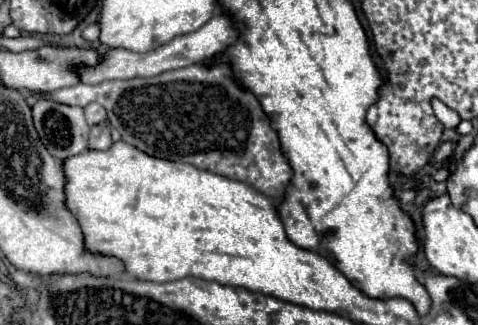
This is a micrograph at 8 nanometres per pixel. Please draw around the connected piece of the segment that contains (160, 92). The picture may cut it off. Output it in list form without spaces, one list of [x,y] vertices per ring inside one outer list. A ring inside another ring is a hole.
[[[198,63],[146,79],[136,77],[126,81],[104,81],[100,85],[78,83],[76,87],[66,87],[56,93],[50,93],[50,99],[78,107],[86,107],[96,99],[106,109],[108,121],[120,131],[122,141],[138,147],[140,151],[152,157],[190,163],[198,169],[242,181],[272,199],[282,199],[284,187],[292,177],[292,169],[280,151],[278,135],[270,127],[270,119],[264,115],[256,97],[232,81],[228,65],[208,67],[204,63]]]

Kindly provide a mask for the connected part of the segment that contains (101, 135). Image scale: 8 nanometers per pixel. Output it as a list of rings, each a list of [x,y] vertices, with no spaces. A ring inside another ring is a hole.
[[[94,125],[90,131],[90,149],[108,149],[112,145],[108,125]]]

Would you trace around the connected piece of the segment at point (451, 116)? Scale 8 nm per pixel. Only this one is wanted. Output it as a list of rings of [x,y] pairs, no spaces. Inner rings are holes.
[[[432,99],[432,109],[434,109],[434,113],[436,113],[436,117],[440,119],[440,123],[444,125],[444,127],[456,127],[462,119],[460,119],[460,115],[456,113],[456,111],[452,111],[450,107],[446,107],[440,99]]]

